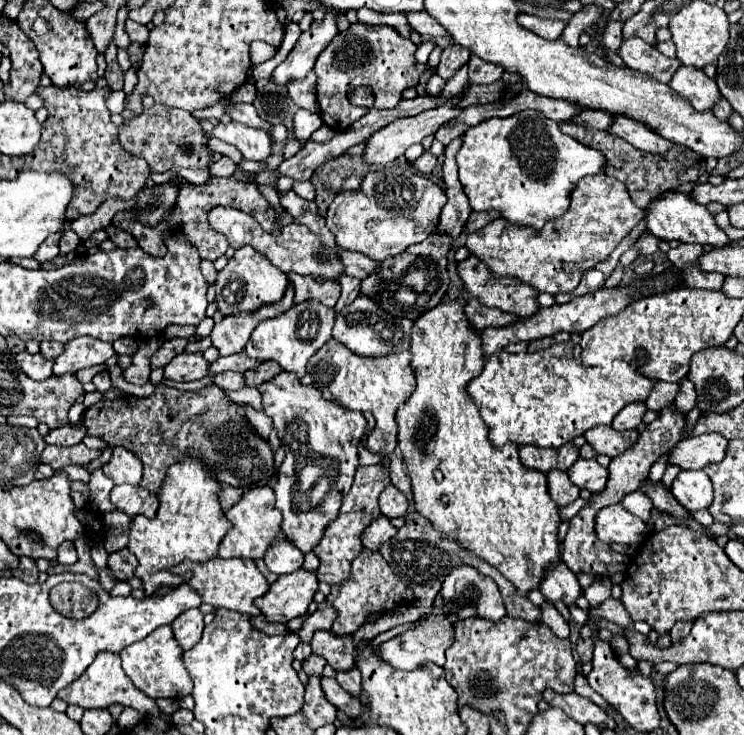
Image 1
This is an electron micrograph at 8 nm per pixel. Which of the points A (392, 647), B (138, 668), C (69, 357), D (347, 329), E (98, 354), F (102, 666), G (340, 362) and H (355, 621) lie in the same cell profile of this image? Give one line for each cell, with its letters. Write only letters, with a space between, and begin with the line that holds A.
A
B
C E
D
F
G
H

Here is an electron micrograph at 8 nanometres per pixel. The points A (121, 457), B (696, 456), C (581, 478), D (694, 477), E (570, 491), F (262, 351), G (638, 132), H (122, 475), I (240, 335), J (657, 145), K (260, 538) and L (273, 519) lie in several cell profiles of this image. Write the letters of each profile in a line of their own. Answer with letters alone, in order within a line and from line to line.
A H
B
C
D
E
F
G J
I
K L

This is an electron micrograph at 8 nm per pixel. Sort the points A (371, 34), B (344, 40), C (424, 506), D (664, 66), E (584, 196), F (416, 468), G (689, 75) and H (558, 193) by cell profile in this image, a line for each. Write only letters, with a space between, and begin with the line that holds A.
A B
C F
D
E
G
H

